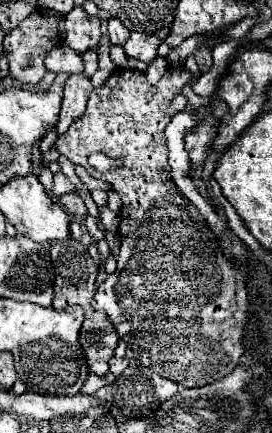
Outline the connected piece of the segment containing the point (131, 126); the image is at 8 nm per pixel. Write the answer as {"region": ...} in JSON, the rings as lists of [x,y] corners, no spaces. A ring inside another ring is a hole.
{"region":[[[169,66],[155,85],[147,82],[143,72],[115,70],[107,78],[105,86],[91,92],[87,112],[71,124],[65,136],[59,136],[55,142],[59,154],[67,156],[73,164],[81,164],[93,178],[109,182],[123,202],[119,210],[121,250],[117,256],[117,272],[97,288],[93,308],[107,312],[119,338],[127,342],[135,358],[145,368],[175,380],[183,388],[207,386],[231,374],[245,354],[243,332],[249,322],[243,272],[237,270],[235,260],[223,252],[219,238],[211,232],[197,208],[185,198],[181,204],[177,186],[169,180],[165,127],[171,116],[166,114],[166,110],[173,95],[180,93],[181,88],[193,80],[193,74],[185,66]],[[89,152],[103,152],[109,158],[125,158],[125,164],[107,174],[99,174],[87,162]]]}

